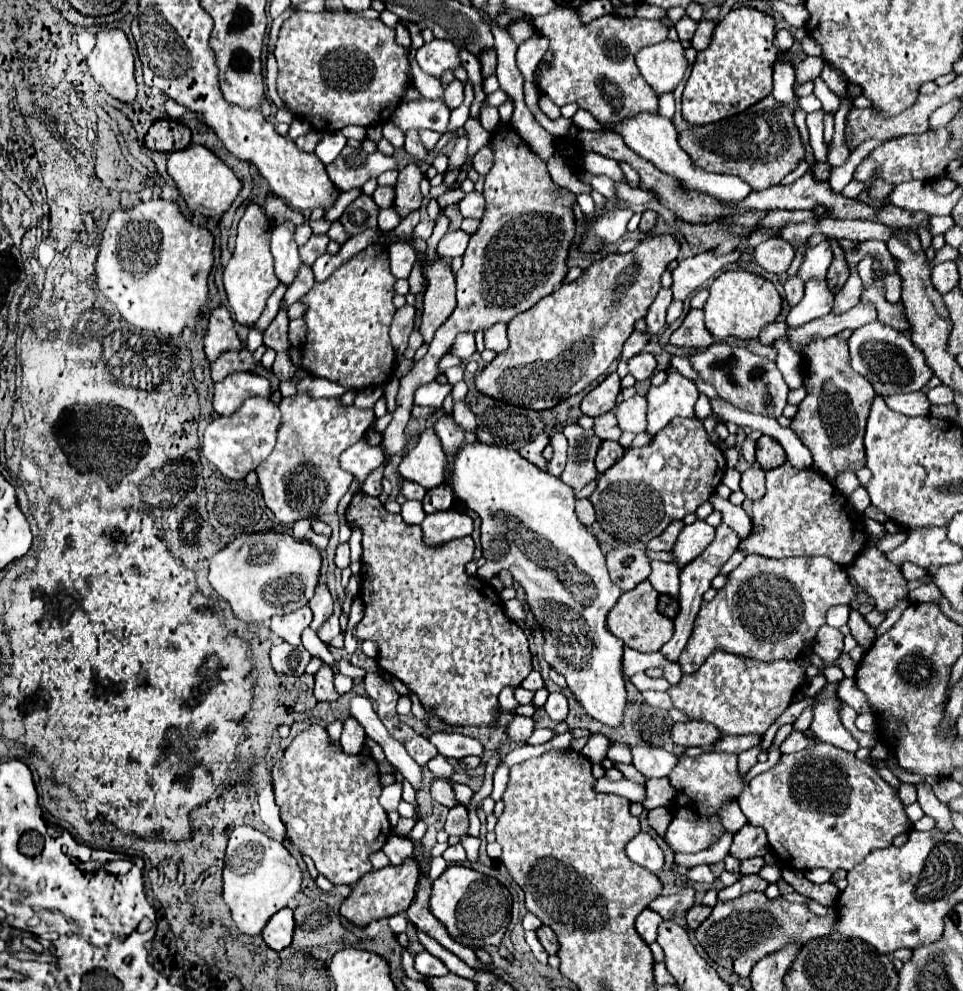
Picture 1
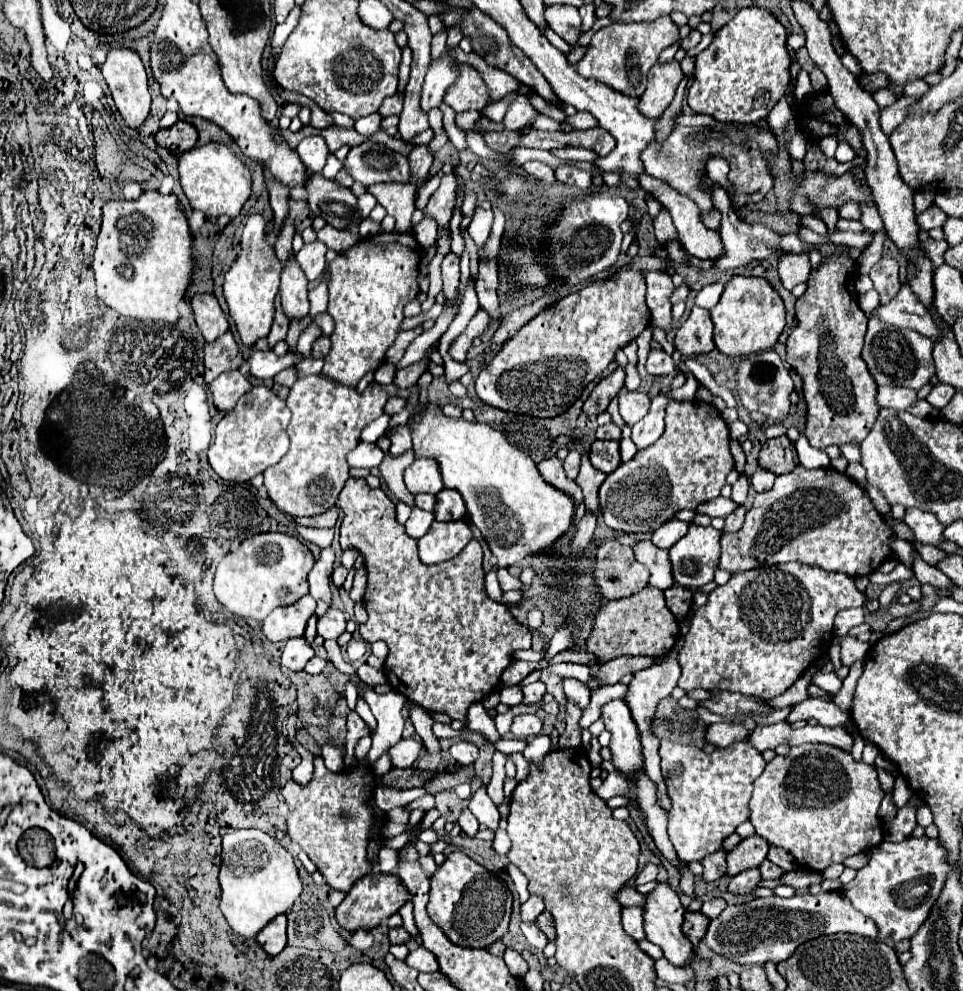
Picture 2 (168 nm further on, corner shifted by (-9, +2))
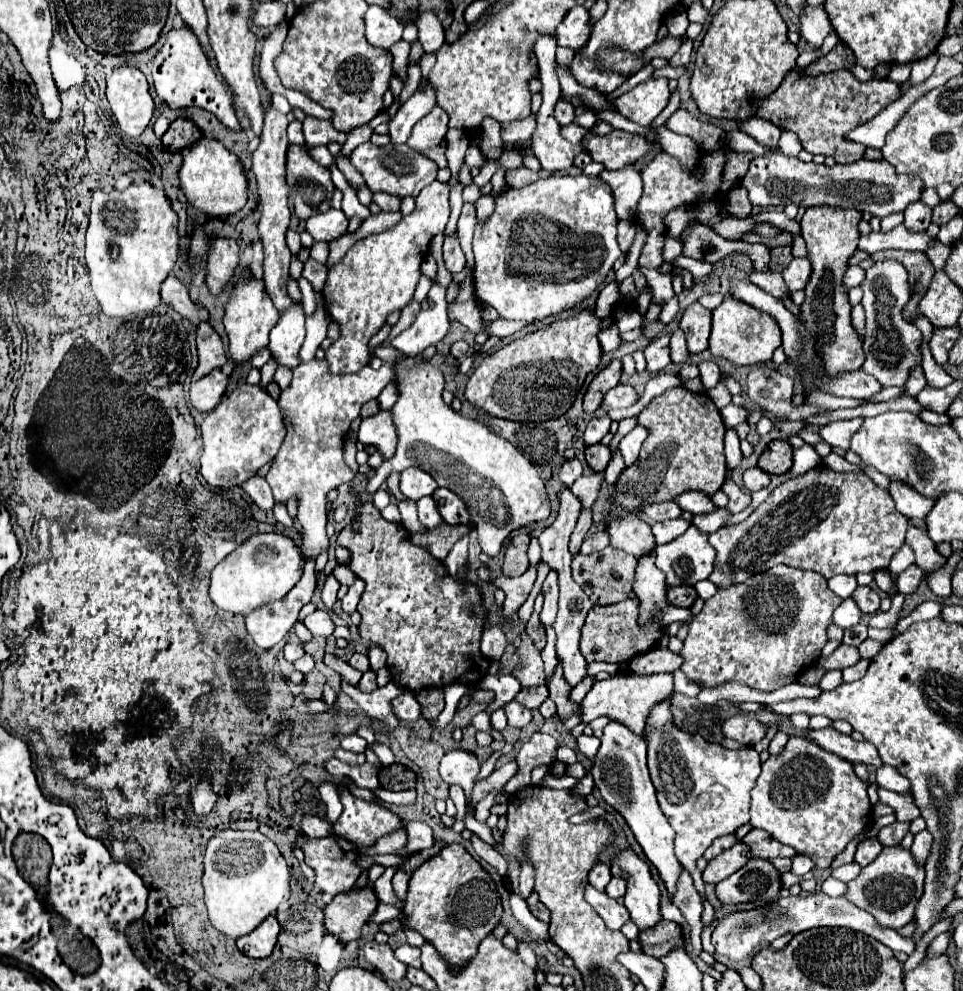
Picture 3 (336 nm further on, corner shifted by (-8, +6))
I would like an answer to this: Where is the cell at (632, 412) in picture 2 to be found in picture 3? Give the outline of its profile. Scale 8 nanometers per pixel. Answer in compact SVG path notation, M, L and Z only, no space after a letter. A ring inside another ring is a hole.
M617 384L615 388L611 388L611 390L605 394L603 404L605 404L607 408L619 410L619 408L629 408L629 406L633 406L637 400L639 400L639 396L637 396L637 392L633 390L633 386L629 386L629 384Z

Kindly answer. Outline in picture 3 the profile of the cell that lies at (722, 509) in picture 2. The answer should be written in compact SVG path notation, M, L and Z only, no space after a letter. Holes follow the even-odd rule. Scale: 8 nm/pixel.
M685 492L685 494L681 494L681 498L675 498L675 502L691 514L707 514L711 510L717 510L713 500L701 492Z

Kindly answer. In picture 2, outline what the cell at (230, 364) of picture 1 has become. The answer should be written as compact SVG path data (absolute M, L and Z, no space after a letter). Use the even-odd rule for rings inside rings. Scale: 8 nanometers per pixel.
M226 332L214 342L204 346L204 382L210 384L214 378L218 378L222 372L236 370L242 366L242 354L238 350L238 344L234 342L232 334Z

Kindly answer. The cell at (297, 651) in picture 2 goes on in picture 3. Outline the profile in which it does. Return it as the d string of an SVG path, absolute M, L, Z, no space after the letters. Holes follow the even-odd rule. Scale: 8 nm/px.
M287 642L283 652L285 652L287 662L295 662L295 660L299 660L305 654L305 650L303 650L303 646L299 642Z

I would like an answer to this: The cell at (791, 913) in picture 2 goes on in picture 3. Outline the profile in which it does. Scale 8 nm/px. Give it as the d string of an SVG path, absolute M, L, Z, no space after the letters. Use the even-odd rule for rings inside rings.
M811 892L811 894L799 894L799 896L787 896L787 898L779 898L777 902L769 902L765 906L753 908L753 910L743 910L743 912L727 912L715 932L713 932L713 946L715 952L733 960L733 962L743 962L747 958L753 956L753 952L763 946L773 942L775 938L783 936L783 934L799 934L803 930L811 930L811 928L823 928L823 926L839 926L839 928L849 928L849 930L857 930L863 934L869 934L871 938L879 940L881 944L889 946L893 952L905 952L905 954L913 954L915 946L911 938L903 938L899 932L883 928L875 922L875 918L863 910L857 908L855 904L851 904L847 898L839 896L839 898L831 898L825 892Z

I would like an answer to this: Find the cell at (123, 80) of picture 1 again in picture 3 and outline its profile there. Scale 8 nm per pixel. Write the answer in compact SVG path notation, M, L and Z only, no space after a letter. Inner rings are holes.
M115 68L107 78L107 100L123 134L135 138L147 128L153 114L153 98L139 68Z

